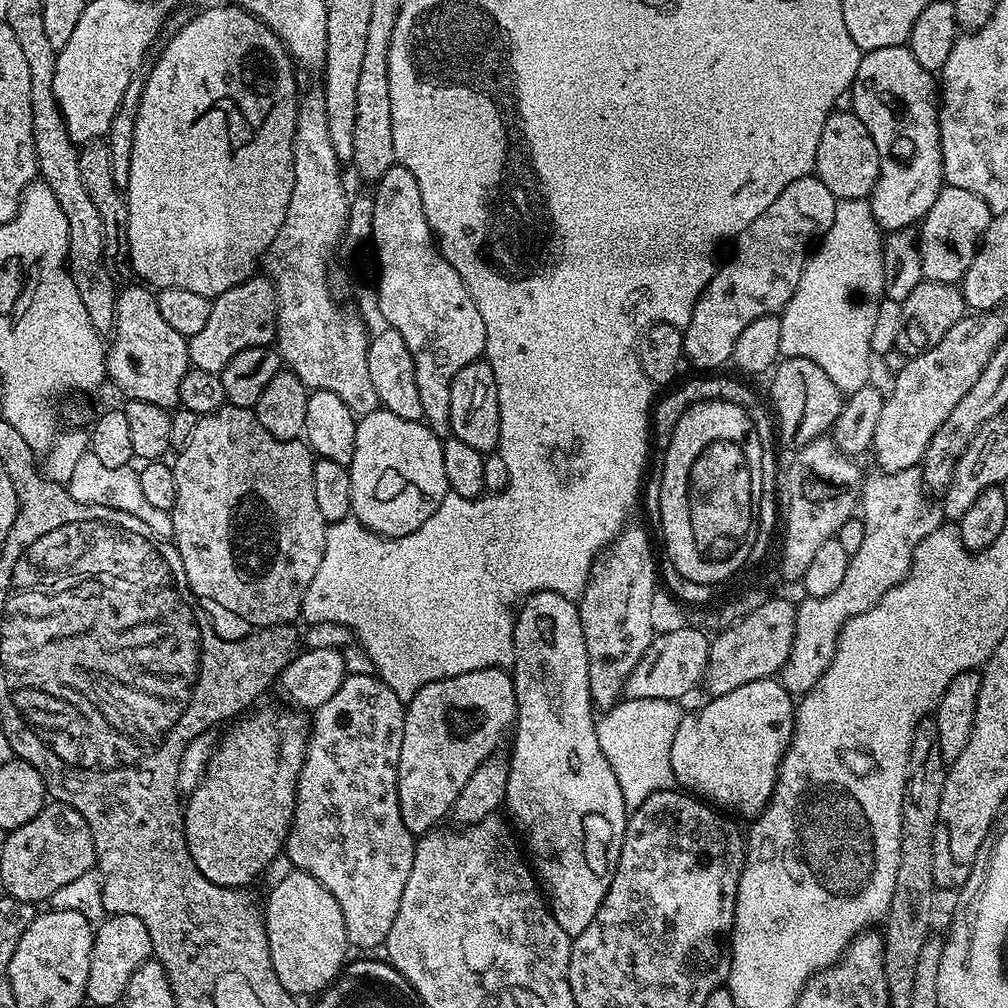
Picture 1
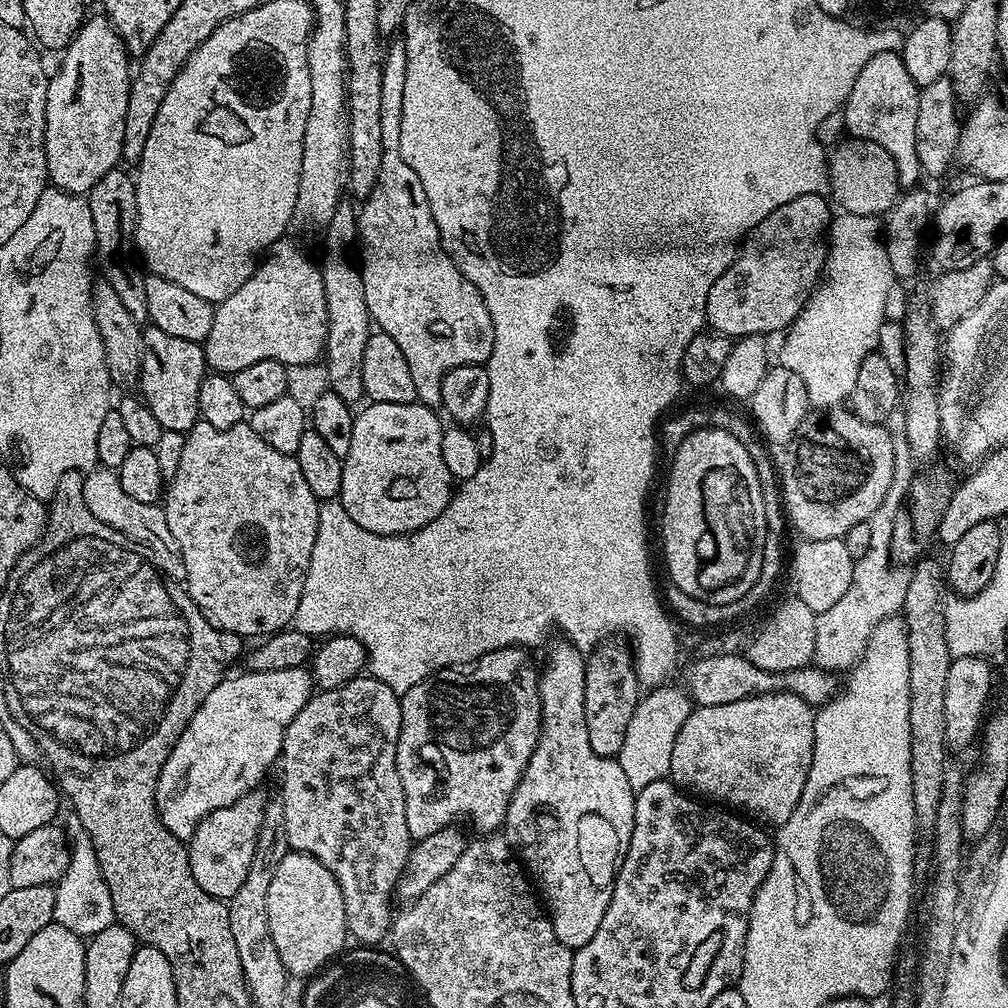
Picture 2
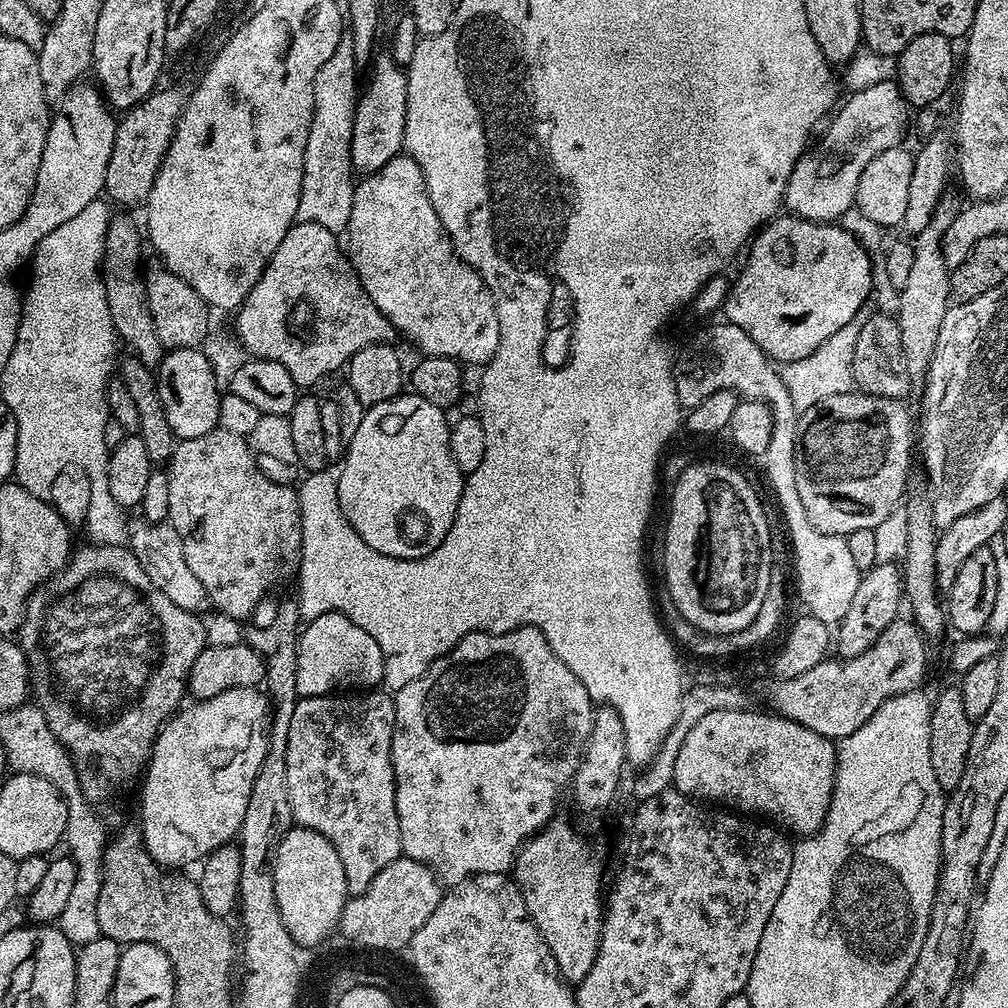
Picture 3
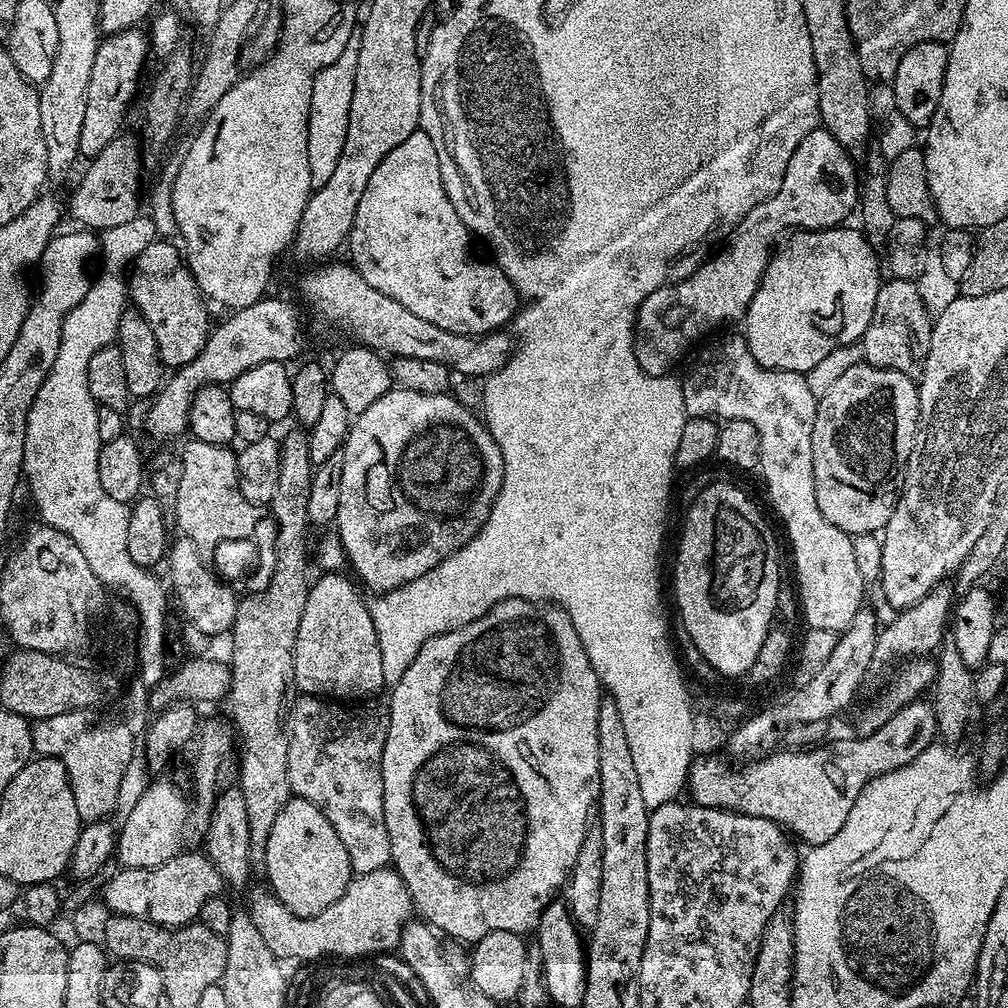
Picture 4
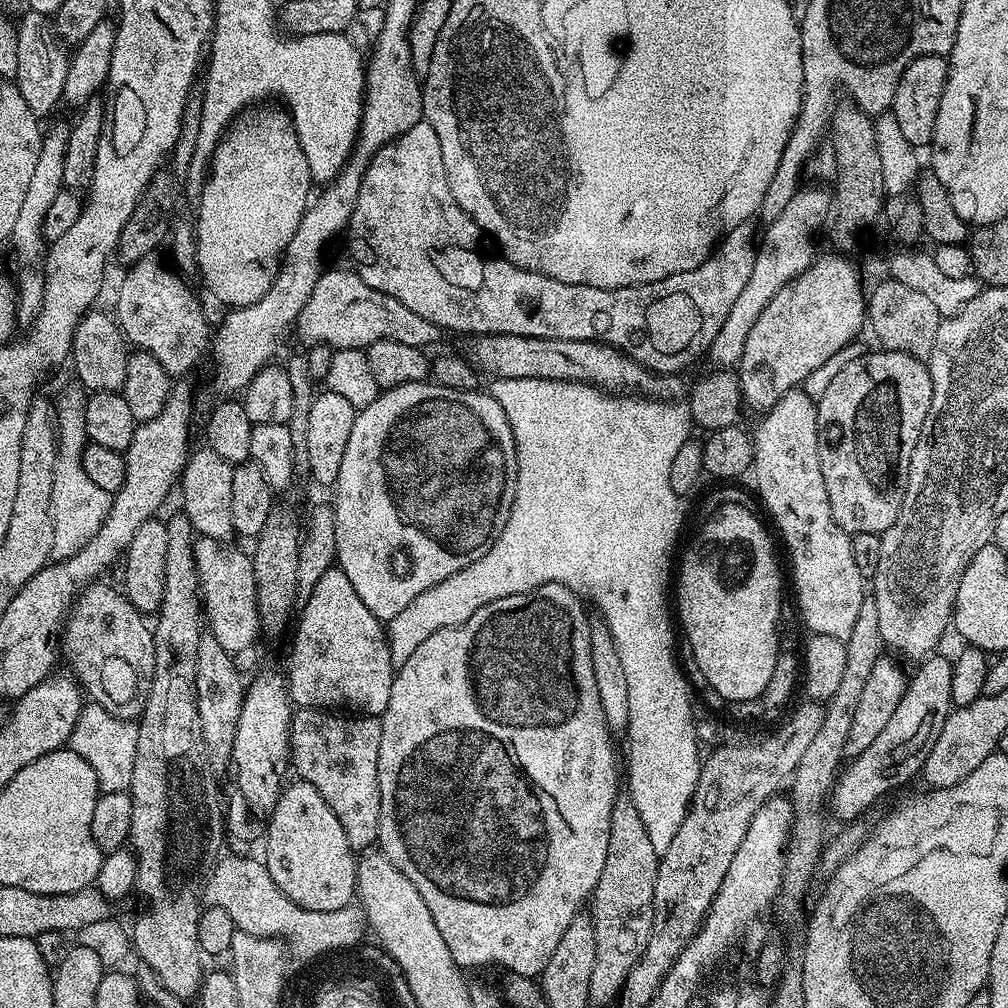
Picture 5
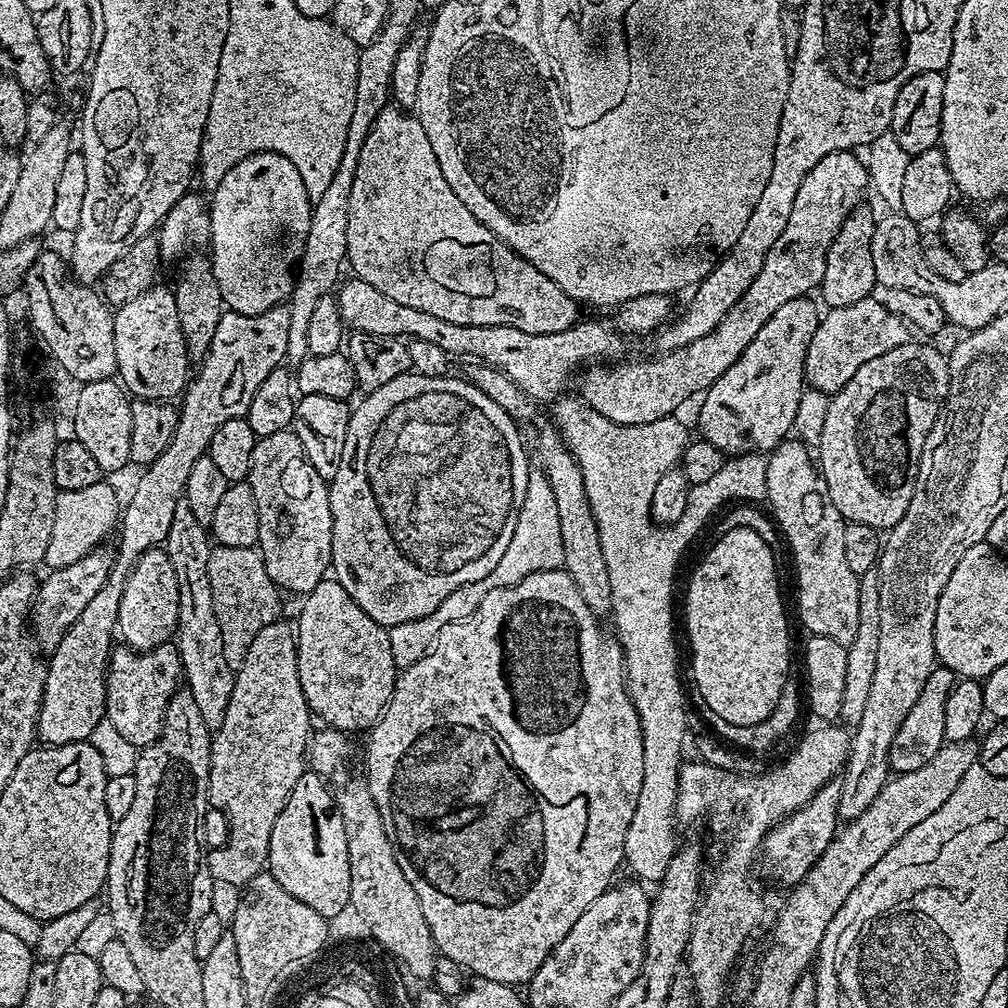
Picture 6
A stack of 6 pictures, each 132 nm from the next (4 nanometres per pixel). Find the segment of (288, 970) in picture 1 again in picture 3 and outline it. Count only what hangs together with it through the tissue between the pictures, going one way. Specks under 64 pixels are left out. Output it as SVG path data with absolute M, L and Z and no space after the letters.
M293 826L288 829L288 833L280 839L280 844L276 847L274 859L272 861L274 870L274 898L278 898L278 910L290 938L301 949L312 948L315 944L320 944L333 931L340 926L340 915L344 912L344 905L350 899L348 883L346 882L346 870L342 870L342 858L338 858L338 850L309 828Z

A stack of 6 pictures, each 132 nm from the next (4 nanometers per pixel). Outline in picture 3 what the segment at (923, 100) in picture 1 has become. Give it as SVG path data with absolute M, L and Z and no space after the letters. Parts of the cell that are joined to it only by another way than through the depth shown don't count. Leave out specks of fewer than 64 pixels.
M895 79L879 80L857 87L857 92L844 105L841 103L835 109L834 115L831 117L832 125L825 130L824 137L817 144L815 141L804 155L798 158L794 170L790 170L790 178L786 182L784 191L783 207L791 215L801 216L803 220L839 221L841 219L839 216L846 215L848 208L850 212L855 205L858 178L862 178L862 170L866 170L866 162L870 162L870 158L882 154L882 150L899 148L905 143L904 135L907 134L908 128L910 132L909 102L902 94L899 83Z

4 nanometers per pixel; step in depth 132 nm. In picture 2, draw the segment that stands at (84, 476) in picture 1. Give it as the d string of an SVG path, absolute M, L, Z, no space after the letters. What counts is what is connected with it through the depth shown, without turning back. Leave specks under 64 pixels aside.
M97 466L85 475L82 498L86 498L86 507L90 509L90 514L94 514L94 518L98 518L98 522L106 522L106 526L126 534L132 540L142 542L157 569L165 577L176 582L184 580L186 566L182 562L178 542L174 542L174 534L170 534L170 526L166 523L166 514L160 504L147 504L130 498L130 494L122 490L119 475L113 469L103 466Z

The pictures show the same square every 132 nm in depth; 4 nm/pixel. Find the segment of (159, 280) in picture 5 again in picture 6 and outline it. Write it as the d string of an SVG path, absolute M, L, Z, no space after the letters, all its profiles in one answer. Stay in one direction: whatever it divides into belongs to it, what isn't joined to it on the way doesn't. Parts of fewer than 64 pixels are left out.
M154 286L138 298L119 305L113 311L114 354L116 355L116 376L119 383L137 400L162 400L172 402L185 391L190 381L190 357L186 338L182 338L182 322L178 322L178 302L171 287Z

